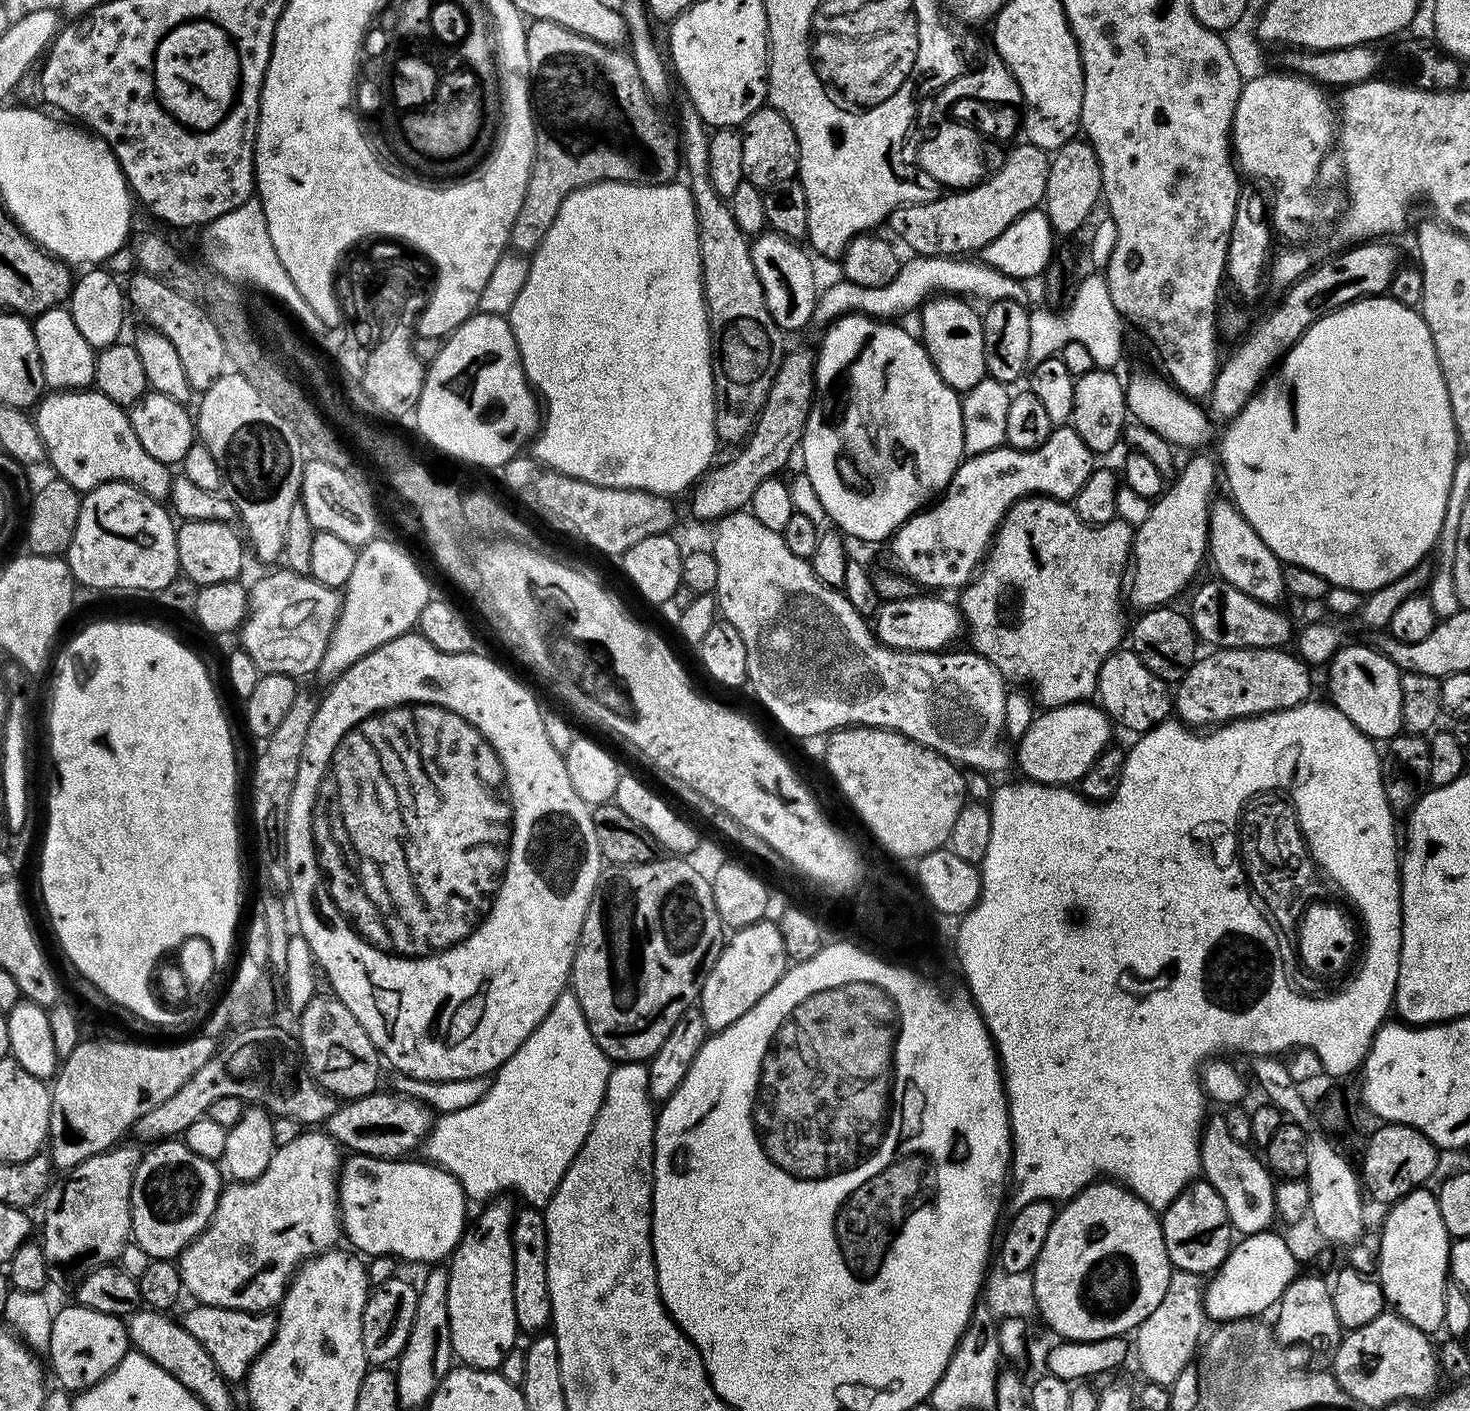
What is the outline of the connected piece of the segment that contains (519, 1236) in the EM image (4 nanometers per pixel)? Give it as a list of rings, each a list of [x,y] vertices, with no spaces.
[[[525,1207],[525,1212],[517,1211],[514,1216],[512,1242],[514,1245],[514,1314],[516,1327],[521,1333],[540,1334],[551,1325],[552,1306],[550,1286],[546,1278],[546,1230],[544,1213],[535,1207]]]

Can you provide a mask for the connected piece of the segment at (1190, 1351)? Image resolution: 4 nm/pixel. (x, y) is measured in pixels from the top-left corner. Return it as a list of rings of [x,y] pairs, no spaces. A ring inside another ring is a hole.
[[[1173,1269],[1170,1276],[1170,1283],[1166,1288],[1166,1294],[1163,1295],[1162,1301],[1159,1302],[1157,1309],[1144,1319],[1136,1328],[1132,1336],[1132,1354],[1138,1362],[1144,1378],[1151,1384],[1160,1384],[1169,1387],[1174,1378],[1181,1373],[1182,1369],[1189,1367],[1192,1362],[1191,1358],[1196,1350],[1198,1350],[1200,1334],[1206,1323],[1206,1315],[1204,1313],[1204,1292],[1206,1282],[1205,1279],[1196,1274],[1190,1274],[1189,1271]]]

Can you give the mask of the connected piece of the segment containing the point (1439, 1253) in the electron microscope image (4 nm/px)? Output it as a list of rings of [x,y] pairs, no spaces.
[[[1416,1186],[1404,1197],[1387,1209],[1380,1229],[1380,1246],[1378,1248],[1377,1279],[1384,1290],[1385,1301],[1390,1305],[1391,1311],[1405,1319],[1418,1330],[1435,1334],[1444,1328],[1443,1305],[1444,1287],[1450,1280],[1451,1245],[1452,1237],[1446,1230],[1446,1222],[1442,1219],[1442,1210],[1438,1210],[1435,1195],[1426,1190],[1427,1187]]]

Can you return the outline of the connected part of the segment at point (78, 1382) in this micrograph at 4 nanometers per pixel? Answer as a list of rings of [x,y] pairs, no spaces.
[[[69,1303],[69,1308],[64,1308],[55,1313],[50,1326],[50,1346],[46,1353],[47,1363],[50,1365],[50,1372],[56,1375],[56,1380],[65,1388],[69,1394],[84,1392],[90,1386],[102,1382],[122,1362],[122,1358],[130,1350],[127,1323],[121,1317],[102,1314],[102,1310],[87,1308],[81,1304]]]

